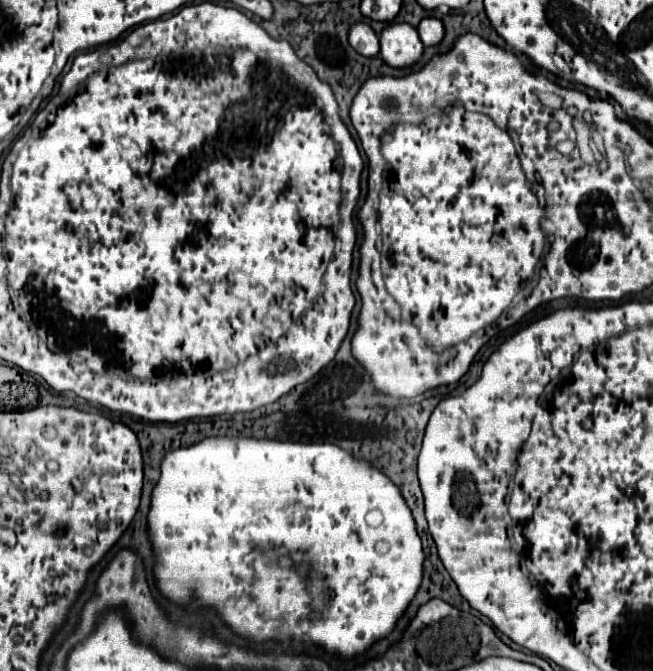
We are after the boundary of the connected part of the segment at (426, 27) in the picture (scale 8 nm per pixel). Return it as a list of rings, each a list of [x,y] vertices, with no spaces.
[[[423,17],[417,25],[417,33],[425,45],[437,45],[443,39],[443,23],[437,17]]]

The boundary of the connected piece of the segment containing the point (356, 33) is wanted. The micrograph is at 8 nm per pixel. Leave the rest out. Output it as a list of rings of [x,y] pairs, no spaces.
[[[369,23],[351,25],[349,43],[357,53],[361,53],[365,57],[375,57],[379,53],[379,39]]]

